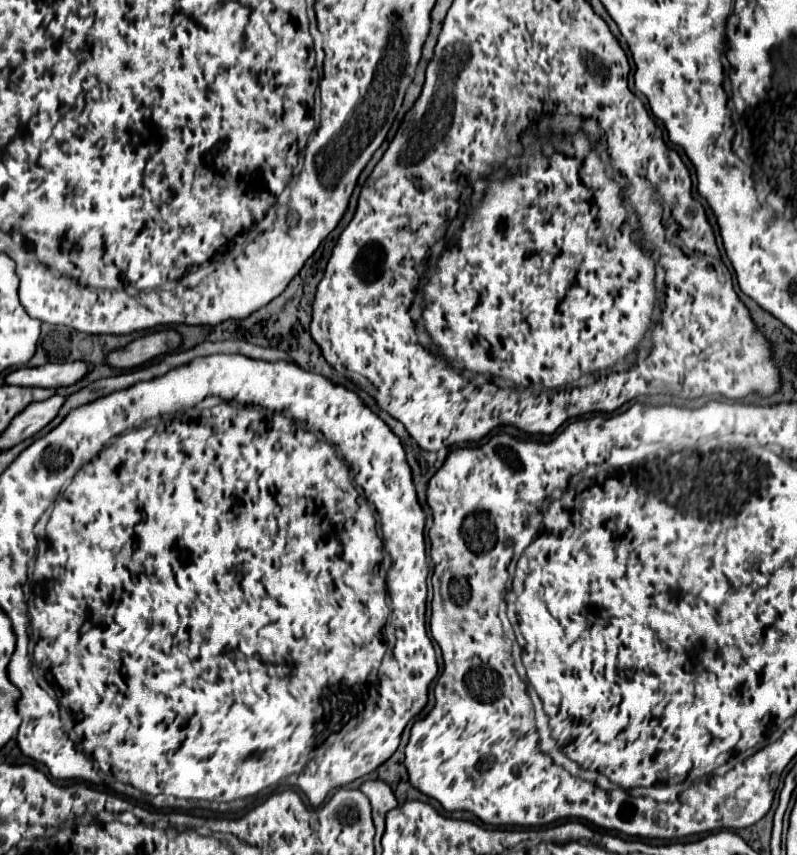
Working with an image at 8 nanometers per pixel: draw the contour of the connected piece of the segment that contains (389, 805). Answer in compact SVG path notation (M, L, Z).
M365 780L361 784L361 792L367 794L367 798L371 800L377 836L381 836L385 830L385 814L397 806L395 794L383 780Z

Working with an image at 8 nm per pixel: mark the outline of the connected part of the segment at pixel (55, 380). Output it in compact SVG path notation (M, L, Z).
M65 362L65 364L45 364L39 368L21 368L11 372L5 382L15 386L39 386L39 388L59 388L79 382L89 372L87 362Z

